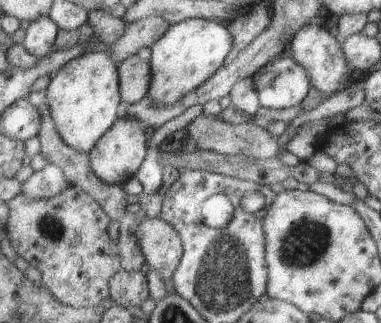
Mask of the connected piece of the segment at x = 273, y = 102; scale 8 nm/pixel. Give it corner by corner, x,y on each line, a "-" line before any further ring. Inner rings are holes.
283,55
253,76
260,103
267,108
290,108
300,104
313,84
309,72
294,57

